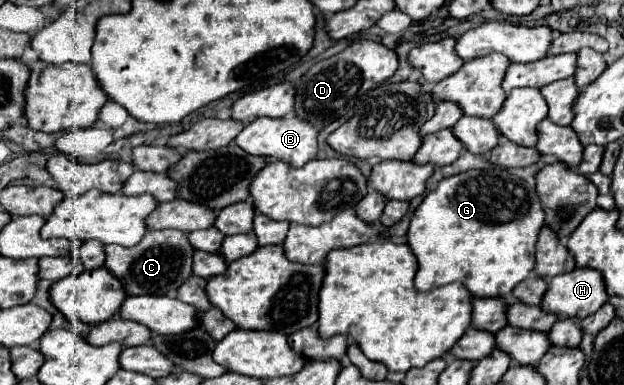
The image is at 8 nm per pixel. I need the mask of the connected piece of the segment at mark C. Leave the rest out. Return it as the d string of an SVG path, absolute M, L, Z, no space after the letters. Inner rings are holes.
M149 230L145 238L133 246L105 246L105 268L109 268L121 282L125 284L127 294L139 296L139 294L175 294L177 288L191 278L191 258L195 248L189 244L187 234L181 230Z

